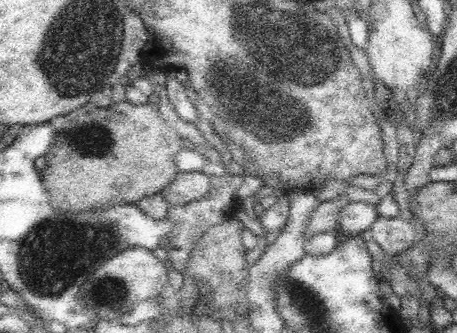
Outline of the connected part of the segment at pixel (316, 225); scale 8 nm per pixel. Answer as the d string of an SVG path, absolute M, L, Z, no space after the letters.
M347 196L343 200L346 201L334 201L334 199L323 201L310 212L310 216L306 220L306 228L304 228L306 238L322 234L323 232L338 231L338 212L350 201Z

